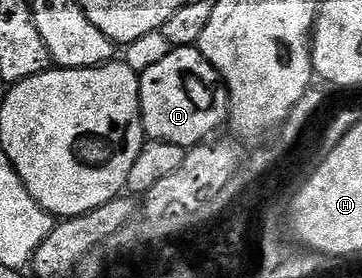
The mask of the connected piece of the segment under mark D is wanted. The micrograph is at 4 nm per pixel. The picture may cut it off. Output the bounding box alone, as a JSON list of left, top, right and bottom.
[140,45,229,151]

